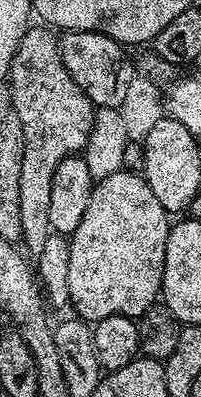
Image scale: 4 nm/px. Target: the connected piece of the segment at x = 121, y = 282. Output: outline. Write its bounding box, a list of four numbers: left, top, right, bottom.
[68,169,171,324]

